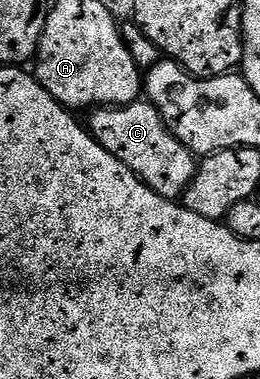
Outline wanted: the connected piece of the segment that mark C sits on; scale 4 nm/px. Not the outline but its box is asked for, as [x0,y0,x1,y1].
[90,98,197,201]

